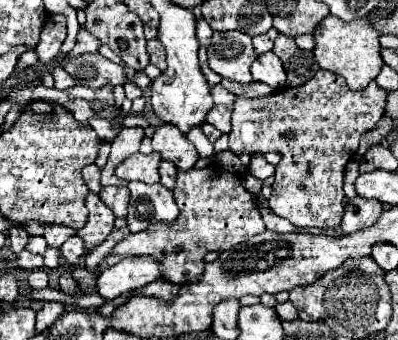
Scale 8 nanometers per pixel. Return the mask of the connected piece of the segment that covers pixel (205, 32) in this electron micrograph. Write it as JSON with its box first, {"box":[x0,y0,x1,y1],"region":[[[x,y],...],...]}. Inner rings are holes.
{"box":[197,17,211,45],"region":[[[197,17],[197,39],[201,45],[209,45],[209,39],[211,39],[211,27],[207,25],[207,21],[203,17]]]}

